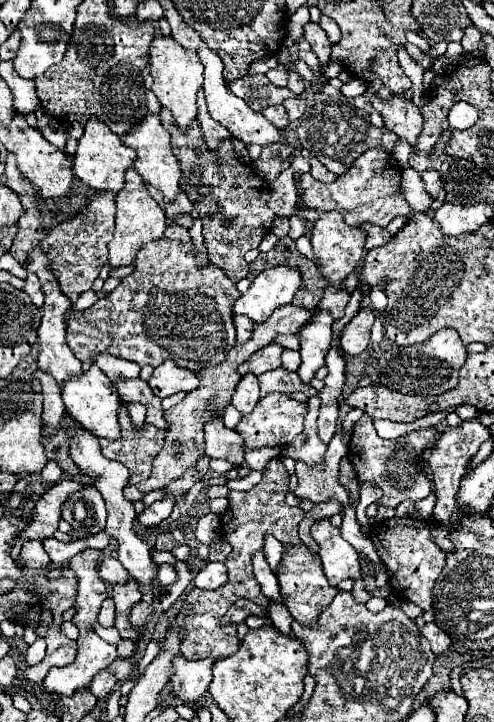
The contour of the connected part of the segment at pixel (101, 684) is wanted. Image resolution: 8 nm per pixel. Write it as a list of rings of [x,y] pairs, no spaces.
[[[103,669],[103,671],[99,671],[99,675],[95,675],[95,679],[93,679],[89,689],[99,701],[103,701],[115,689],[115,685],[117,683],[115,683],[115,679],[111,679],[111,673],[107,669]]]

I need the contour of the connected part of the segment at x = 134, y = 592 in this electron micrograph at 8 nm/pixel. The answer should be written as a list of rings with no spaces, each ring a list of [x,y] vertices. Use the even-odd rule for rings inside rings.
[[[127,579],[127,583],[123,583],[123,585],[119,585],[119,583],[113,585],[111,597],[117,607],[115,627],[119,629],[119,635],[123,639],[131,639],[131,623],[127,623],[127,619],[129,619],[131,607],[139,601],[139,587],[137,587],[135,579]]]

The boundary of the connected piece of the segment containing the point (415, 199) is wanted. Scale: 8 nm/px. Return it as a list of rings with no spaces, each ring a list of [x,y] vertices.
[[[403,169],[401,181],[399,181],[399,195],[407,201],[407,205],[413,211],[427,211],[431,205],[431,197],[427,195],[423,181],[419,179],[419,173],[415,169]]]

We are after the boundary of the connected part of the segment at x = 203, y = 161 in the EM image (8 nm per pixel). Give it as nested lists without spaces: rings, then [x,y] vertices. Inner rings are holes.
[[[161,109],[161,121],[171,135],[173,155],[179,159],[183,171],[181,187],[187,193],[187,197],[193,201],[203,221],[203,237],[205,237],[209,261],[221,267],[225,275],[237,283],[249,273],[249,265],[243,259],[245,253],[249,249],[257,249],[261,239],[273,227],[275,213],[267,207],[271,189],[267,181],[255,173],[253,165],[245,165],[235,159],[235,151],[231,151],[231,139],[223,141],[219,149],[211,151],[203,141],[197,119],[191,125],[191,131],[187,133],[175,127],[175,121],[167,109]]]

